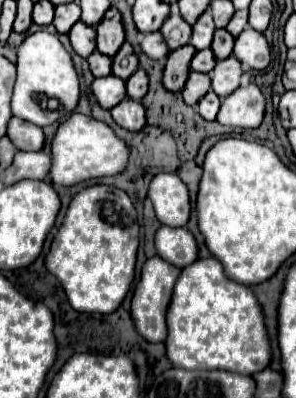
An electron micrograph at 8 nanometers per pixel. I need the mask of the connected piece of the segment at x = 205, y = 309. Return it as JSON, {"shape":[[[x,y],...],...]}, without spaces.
{"shape":[[[196,259],[184,267],[176,279],[170,305],[166,309],[166,357],[182,369],[224,369],[252,375],[268,367],[270,343],[264,329],[264,313],[254,293],[224,275],[214,259]]]}

